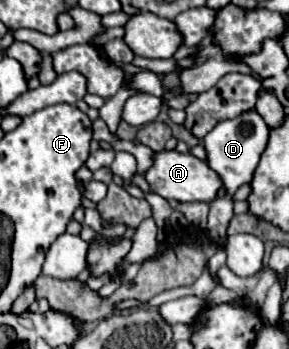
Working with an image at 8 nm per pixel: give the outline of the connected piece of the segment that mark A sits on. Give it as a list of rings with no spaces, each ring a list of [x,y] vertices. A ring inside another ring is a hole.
[[[175,149],[167,151],[157,151],[153,155],[153,165],[145,171],[143,175],[151,187],[151,193],[157,193],[167,199],[177,199],[177,201],[205,201],[211,203],[217,197],[217,189],[223,185],[219,175],[209,169],[209,165],[191,153],[179,153]]]

